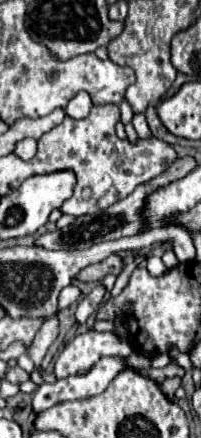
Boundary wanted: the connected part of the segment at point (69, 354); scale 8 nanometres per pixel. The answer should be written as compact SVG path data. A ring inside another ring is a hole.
M89 330L85 334L75 336L59 354L55 362L57 378L65 378L71 374L85 374L97 360L103 356L129 356L133 352L131 342L119 342L115 334Z

